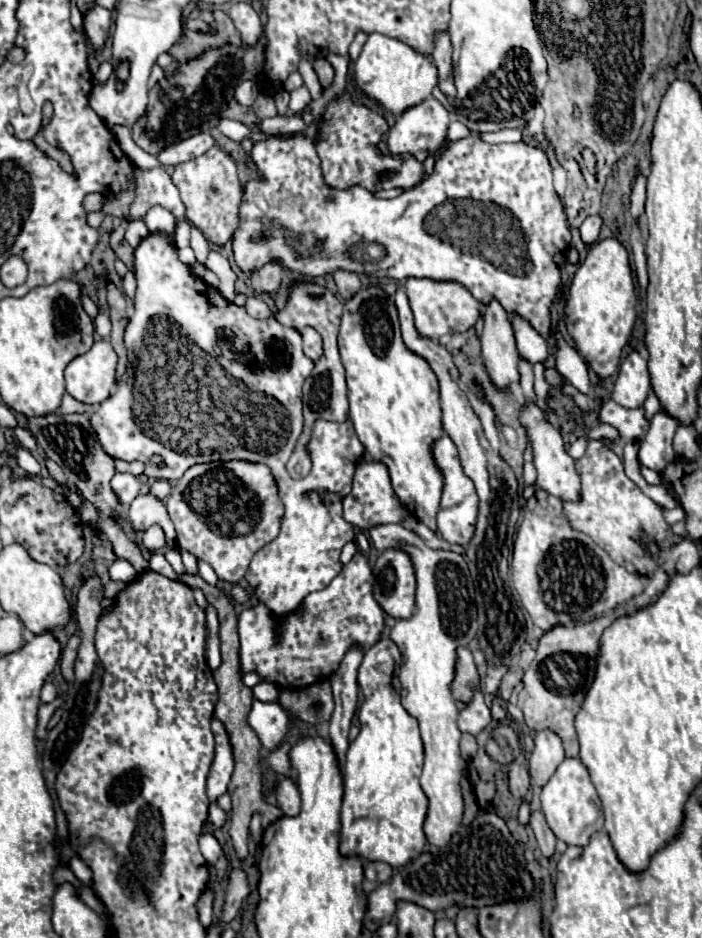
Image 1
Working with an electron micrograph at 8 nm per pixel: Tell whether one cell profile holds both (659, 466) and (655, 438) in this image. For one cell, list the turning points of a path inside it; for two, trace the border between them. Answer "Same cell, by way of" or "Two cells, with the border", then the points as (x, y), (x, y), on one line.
Same cell, by way of (655, 452)

